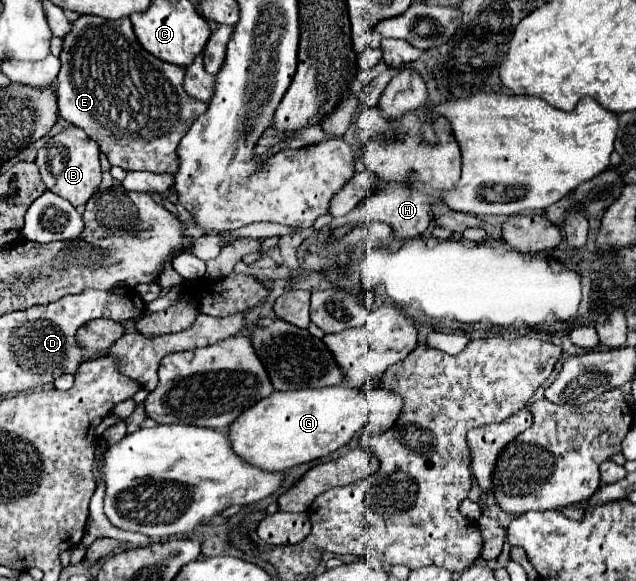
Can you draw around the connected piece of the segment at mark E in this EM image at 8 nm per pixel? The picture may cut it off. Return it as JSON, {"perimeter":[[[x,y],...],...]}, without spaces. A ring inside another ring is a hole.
{"perimeter":[[[80,16],[72,22],[72,30],[64,36],[60,62],[62,68],[56,84],[58,112],[66,122],[72,122],[96,140],[112,166],[120,166],[124,170],[148,170],[156,174],[178,170],[178,142],[192,122],[208,108],[202,100],[186,94],[182,86],[186,68],[176,64],[172,66],[146,52],[132,30],[130,18],[104,20],[100,16]]]}

